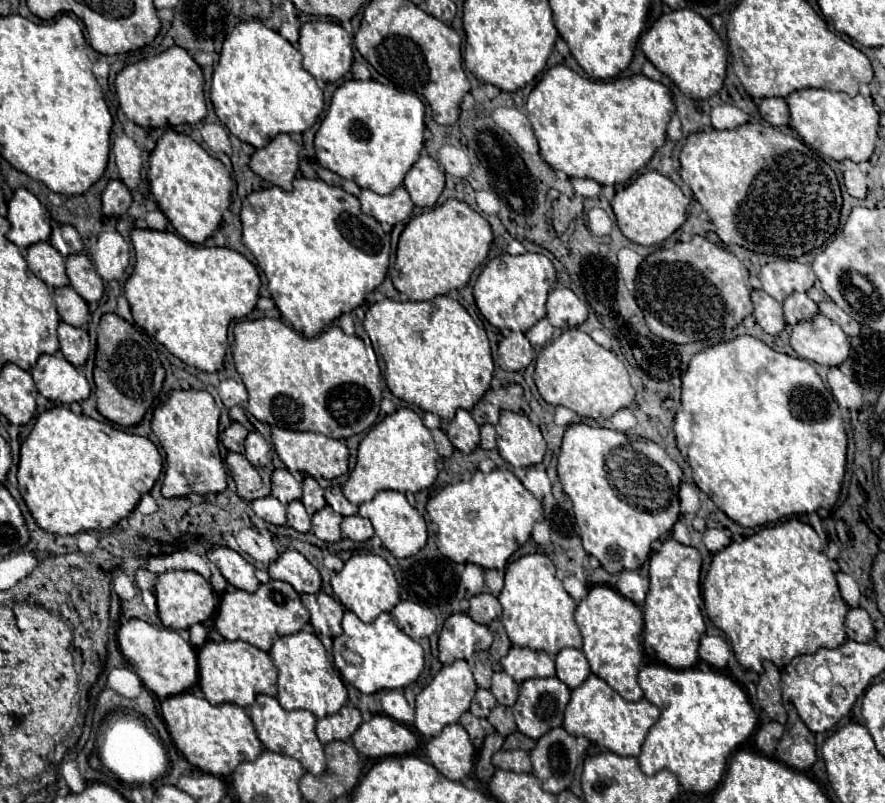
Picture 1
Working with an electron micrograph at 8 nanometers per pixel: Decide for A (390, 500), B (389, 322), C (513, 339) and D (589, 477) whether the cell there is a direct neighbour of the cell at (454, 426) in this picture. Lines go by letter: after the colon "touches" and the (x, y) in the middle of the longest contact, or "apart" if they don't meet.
A: apart
B: touches (457, 411)
C: apart
D: apart

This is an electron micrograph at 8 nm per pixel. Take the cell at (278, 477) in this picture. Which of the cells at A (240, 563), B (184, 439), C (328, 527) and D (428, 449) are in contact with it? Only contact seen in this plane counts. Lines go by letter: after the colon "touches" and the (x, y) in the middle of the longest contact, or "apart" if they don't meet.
A: apart
B: apart
C: apart
D: apart

